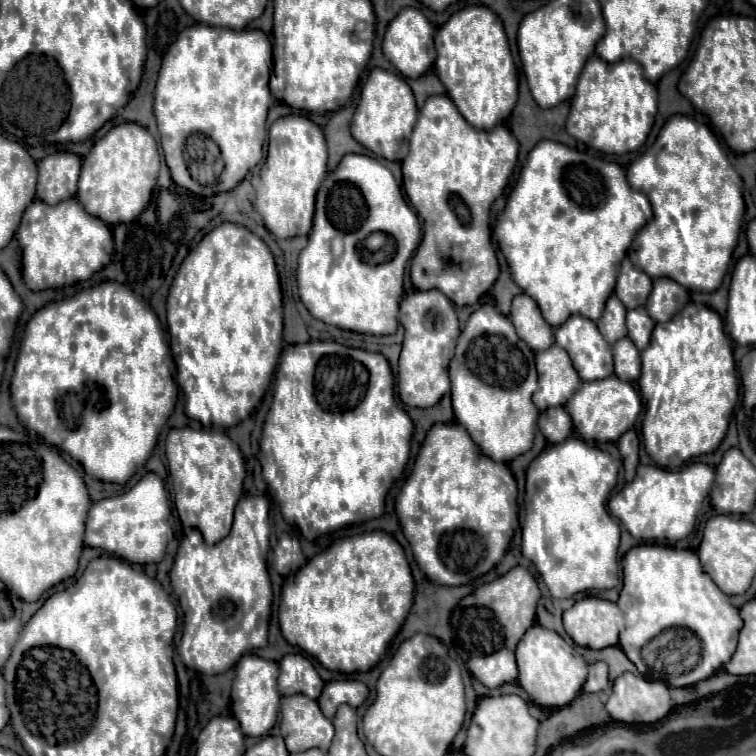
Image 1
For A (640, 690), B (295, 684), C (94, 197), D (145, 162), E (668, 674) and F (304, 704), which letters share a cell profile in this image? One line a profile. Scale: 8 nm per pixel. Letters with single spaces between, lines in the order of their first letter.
A
B
C D
E
F

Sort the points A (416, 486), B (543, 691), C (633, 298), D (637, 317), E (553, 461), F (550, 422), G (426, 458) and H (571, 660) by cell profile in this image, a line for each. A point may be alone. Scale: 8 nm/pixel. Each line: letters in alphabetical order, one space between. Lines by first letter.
A G
B H
C
D
E
F

